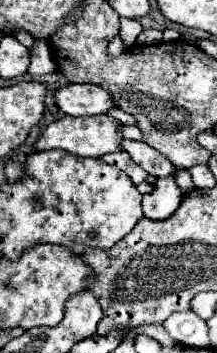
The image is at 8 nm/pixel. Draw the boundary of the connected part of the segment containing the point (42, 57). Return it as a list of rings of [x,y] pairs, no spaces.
[[[35,39],[35,45],[29,49],[29,55],[31,55],[31,63],[29,63],[29,69],[27,69],[29,75],[45,75],[45,73],[55,71],[55,63],[51,59],[47,41]]]

